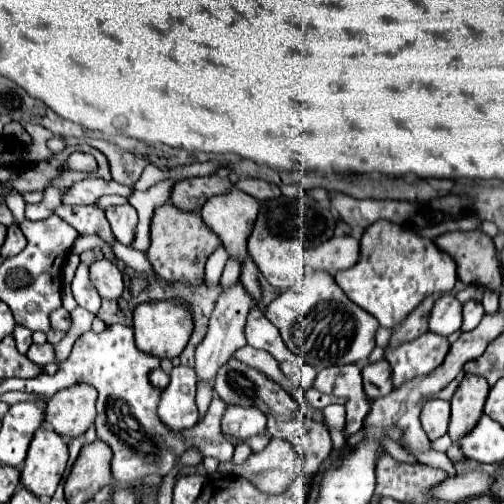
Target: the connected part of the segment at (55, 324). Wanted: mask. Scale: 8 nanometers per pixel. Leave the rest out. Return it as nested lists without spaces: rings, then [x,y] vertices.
[[[64,307],[54,309],[50,313],[50,327],[60,329],[60,331],[68,331],[70,329],[70,313]]]

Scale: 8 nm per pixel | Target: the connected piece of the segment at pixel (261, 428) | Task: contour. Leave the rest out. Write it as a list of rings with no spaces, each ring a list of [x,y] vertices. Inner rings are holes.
[[[228,405],[222,417],[222,433],[242,441],[252,435],[262,435],[266,433],[266,415],[262,415],[258,407]]]

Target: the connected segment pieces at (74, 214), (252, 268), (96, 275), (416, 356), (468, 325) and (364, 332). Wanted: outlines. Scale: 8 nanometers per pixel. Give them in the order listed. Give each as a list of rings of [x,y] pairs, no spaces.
[[[60,205],[58,209],[54,209],[54,213],[68,221],[78,233],[96,233],[108,245],[112,245],[114,235],[104,211],[98,205]]]
[[[234,187],[232,191],[228,191],[226,195],[216,195],[214,199],[208,199],[206,205],[202,207],[202,219],[204,219],[204,223],[220,237],[220,241],[222,241],[224,247],[228,249],[228,255],[230,255],[230,257],[238,257],[238,259],[242,261],[240,283],[248,289],[248,293],[250,293],[256,301],[260,301],[260,297],[262,297],[262,291],[260,291],[260,285],[258,285],[258,267],[256,267],[254,261],[250,259],[248,249],[246,249],[246,243],[248,243],[250,231],[252,231],[252,227],[254,227],[258,209],[260,209],[258,199],[254,199],[252,195],[246,195],[244,191],[238,191],[236,187]]]
[[[100,259],[90,265],[90,279],[102,299],[118,299],[124,291],[122,273],[108,259]]]
[[[424,333],[418,339],[400,343],[398,347],[386,349],[386,361],[392,367],[392,383],[398,389],[402,383],[414,377],[434,371],[446,357],[450,343],[438,333]]]
[[[466,301],[464,303],[464,325],[462,325],[462,331],[474,329],[480,323],[482,317],[484,317],[482,303],[478,303],[478,301]]]
[[[306,263],[305,267],[304,277],[268,305],[264,313],[266,319],[280,331],[286,347],[312,367],[322,369],[368,359],[376,347],[374,335],[378,321],[344,295],[344,291],[336,285],[336,273],[312,269]]]

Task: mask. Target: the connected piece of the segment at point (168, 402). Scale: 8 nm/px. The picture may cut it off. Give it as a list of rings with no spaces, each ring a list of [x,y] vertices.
[[[176,365],[170,371],[170,385],[160,397],[158,419],[174,433],[186,431],[198,423],[196,409],[196,371]]]

